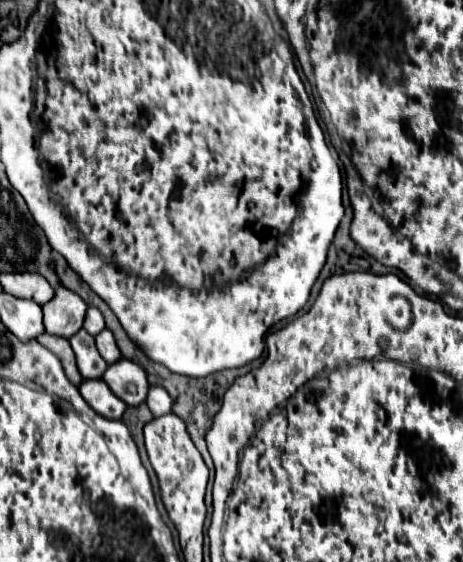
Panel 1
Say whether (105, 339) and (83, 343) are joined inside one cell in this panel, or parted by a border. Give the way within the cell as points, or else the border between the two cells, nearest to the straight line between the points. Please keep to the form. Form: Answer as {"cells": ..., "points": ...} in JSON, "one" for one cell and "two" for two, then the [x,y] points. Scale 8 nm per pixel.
{"cells":"two","points":[[95,336],[96,347],[98,348],[100,355],[102,355],[102,357],[109,364]]}

